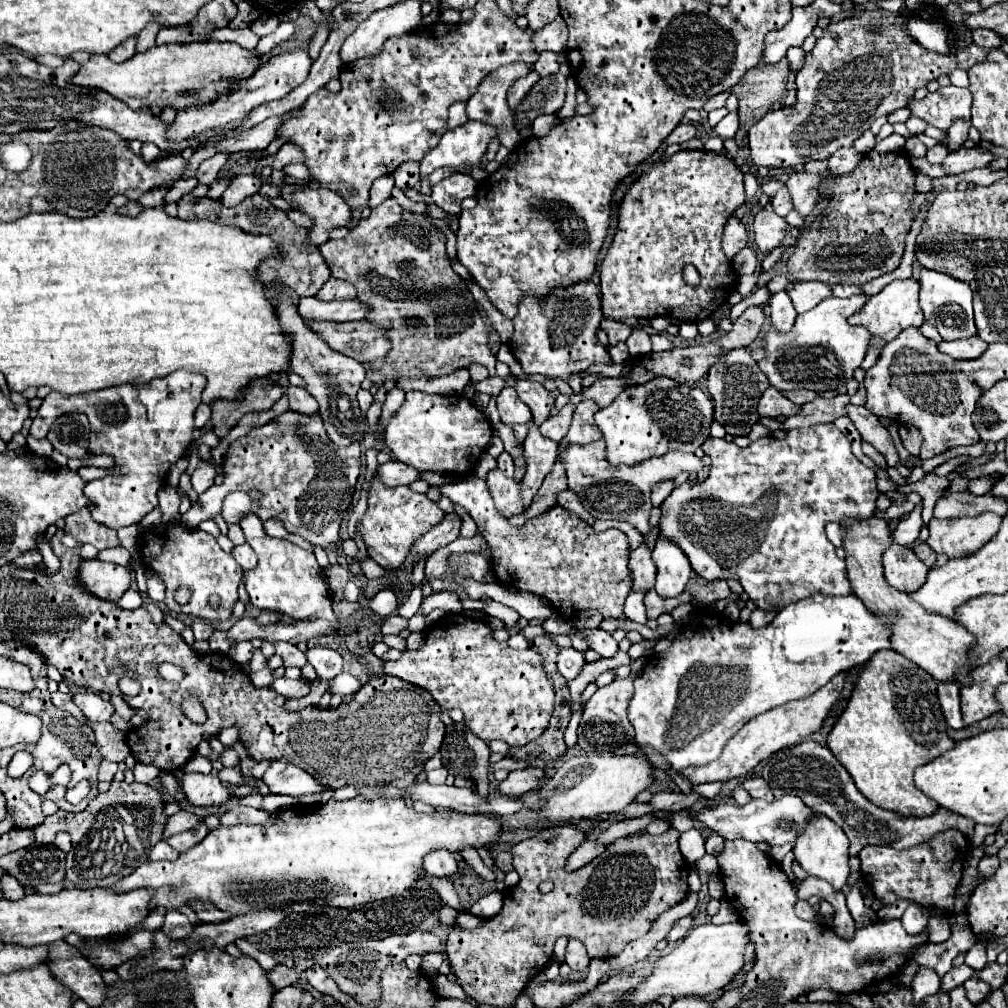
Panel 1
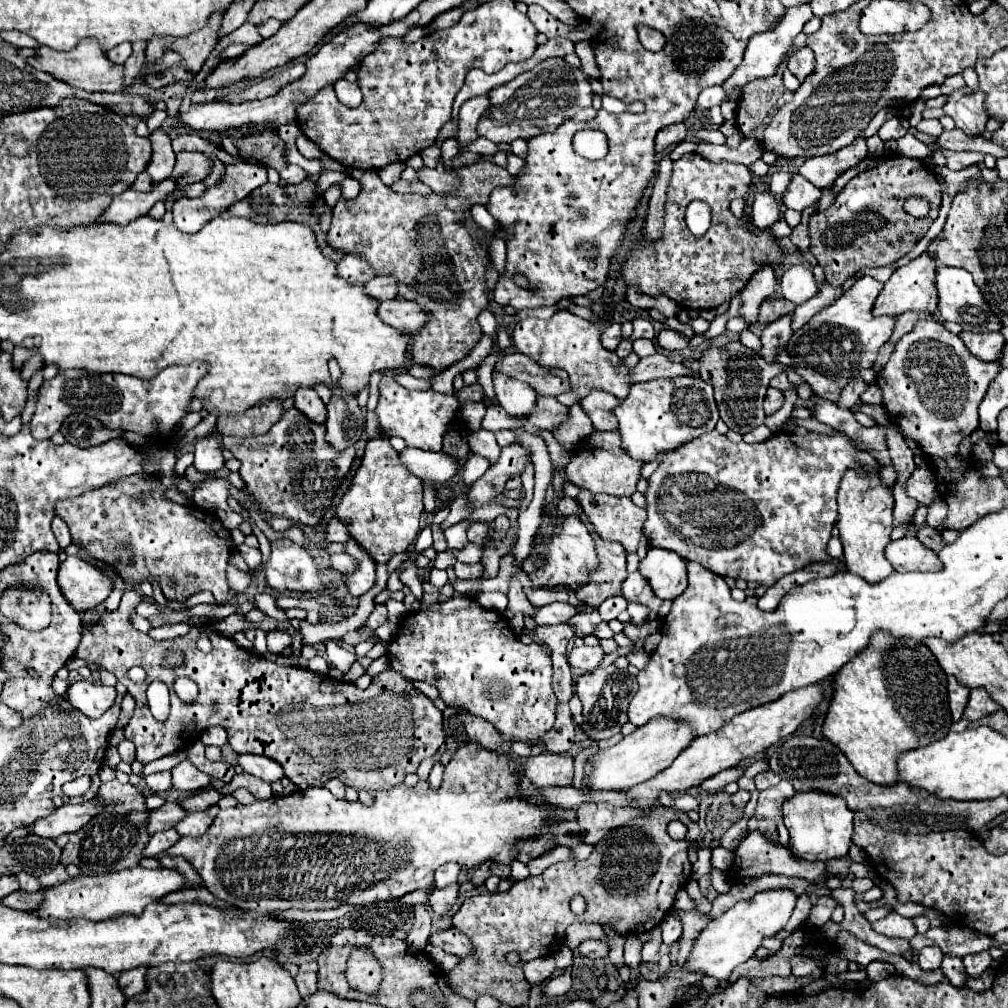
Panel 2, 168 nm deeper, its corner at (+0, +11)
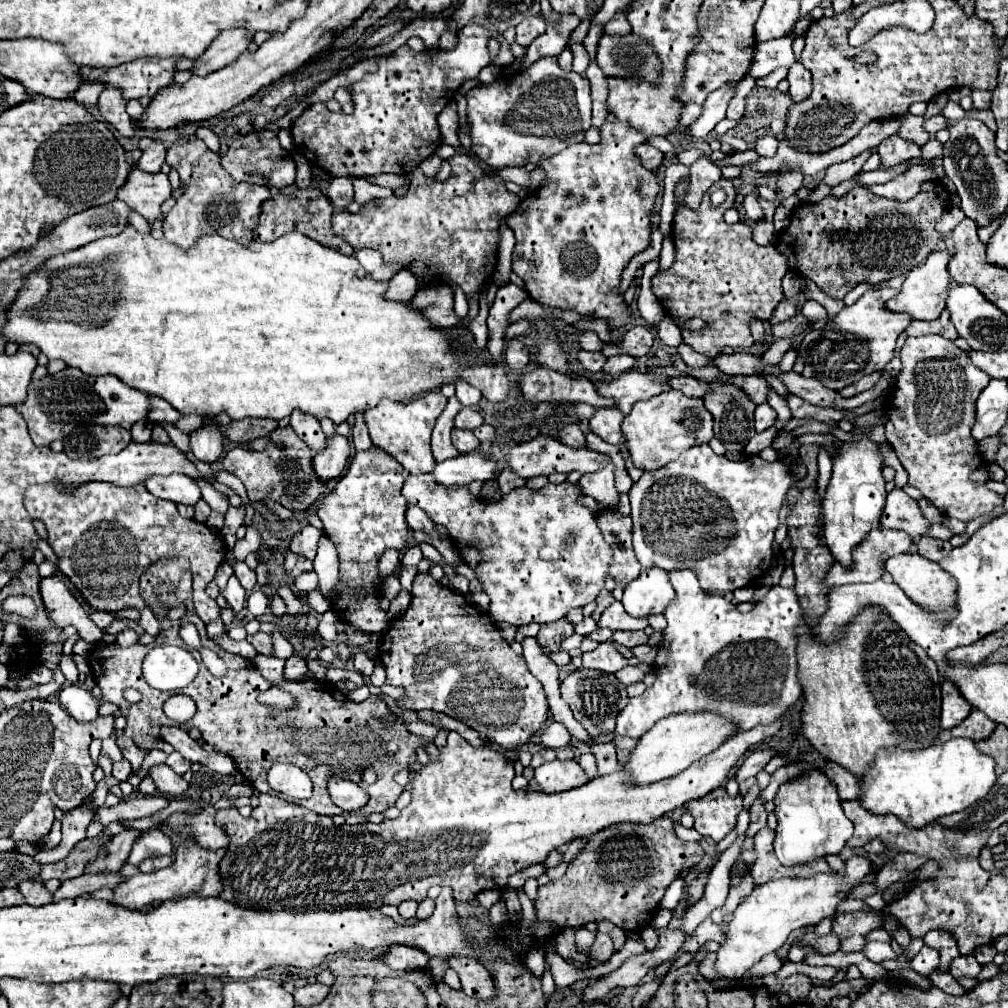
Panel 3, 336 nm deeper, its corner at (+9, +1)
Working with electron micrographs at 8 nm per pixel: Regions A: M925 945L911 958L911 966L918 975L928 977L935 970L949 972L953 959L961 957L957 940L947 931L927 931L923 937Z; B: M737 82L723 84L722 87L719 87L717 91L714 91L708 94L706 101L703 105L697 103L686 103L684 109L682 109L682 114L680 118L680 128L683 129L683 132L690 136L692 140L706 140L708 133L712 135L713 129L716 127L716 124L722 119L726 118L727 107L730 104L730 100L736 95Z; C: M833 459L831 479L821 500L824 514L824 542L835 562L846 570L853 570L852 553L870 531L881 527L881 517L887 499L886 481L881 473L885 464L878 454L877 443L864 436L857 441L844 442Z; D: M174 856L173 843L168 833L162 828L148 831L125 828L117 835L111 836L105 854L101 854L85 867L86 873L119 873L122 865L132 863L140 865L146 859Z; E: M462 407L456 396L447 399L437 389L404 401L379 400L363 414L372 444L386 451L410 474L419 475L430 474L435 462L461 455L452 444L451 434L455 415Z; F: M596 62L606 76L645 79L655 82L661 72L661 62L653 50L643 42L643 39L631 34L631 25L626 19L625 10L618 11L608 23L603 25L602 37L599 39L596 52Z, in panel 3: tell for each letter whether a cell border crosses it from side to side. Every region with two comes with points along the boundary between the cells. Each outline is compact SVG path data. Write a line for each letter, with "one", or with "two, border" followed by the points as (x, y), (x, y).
A: two, border (925, 945), (931, 946), (937, 952), (937, 969)
B: two, border (703, 105), (701, 113), (695, 121), (683, 129)
C: one
D: two, border (142, 832), (131, 846), (127, 862)
E: two, border (448, 399), (431, 430), (430, 450), (435, 461)
F: two, border (630, 34), (623, 36), (602, 35)

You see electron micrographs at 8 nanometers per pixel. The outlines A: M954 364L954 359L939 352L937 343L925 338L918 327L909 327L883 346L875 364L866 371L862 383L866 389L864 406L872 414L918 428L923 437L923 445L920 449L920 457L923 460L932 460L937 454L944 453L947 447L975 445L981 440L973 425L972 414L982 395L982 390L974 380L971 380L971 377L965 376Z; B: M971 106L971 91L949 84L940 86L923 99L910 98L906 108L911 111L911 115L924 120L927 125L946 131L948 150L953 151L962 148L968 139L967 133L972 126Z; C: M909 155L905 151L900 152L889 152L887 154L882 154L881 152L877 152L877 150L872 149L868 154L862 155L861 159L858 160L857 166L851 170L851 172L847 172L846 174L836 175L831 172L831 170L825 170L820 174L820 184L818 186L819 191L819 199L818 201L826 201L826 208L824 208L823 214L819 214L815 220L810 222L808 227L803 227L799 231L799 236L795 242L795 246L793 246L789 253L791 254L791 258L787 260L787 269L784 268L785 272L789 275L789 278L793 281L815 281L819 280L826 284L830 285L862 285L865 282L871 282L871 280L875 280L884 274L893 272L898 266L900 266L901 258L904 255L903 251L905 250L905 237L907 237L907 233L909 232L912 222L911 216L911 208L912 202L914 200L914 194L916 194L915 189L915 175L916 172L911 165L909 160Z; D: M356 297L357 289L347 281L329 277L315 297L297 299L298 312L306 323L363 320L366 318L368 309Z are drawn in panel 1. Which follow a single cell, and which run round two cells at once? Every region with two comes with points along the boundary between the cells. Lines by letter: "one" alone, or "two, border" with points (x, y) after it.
A: one
B: two, border (969, 120), (956, 118), (950, 124), (948, 131)
C: one
D: two, border (313, 297), (327, 301), (333, 299), (355, 299)

